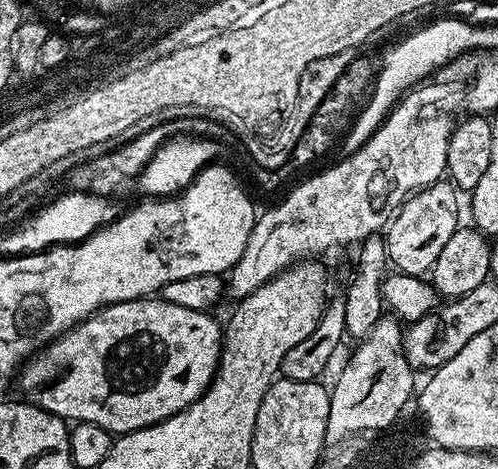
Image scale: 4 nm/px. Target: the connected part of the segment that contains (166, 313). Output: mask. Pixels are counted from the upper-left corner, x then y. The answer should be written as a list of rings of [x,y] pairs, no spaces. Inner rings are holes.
[[[147,296],[104,306],[83,322],[79,322],[77,326],[73,326],[71,330],[58,335],[53,342],[47,342],[36,356],[27,358],[17,375],[16,386],[22,389],[21,397],[33,406],[44,408],[58,418],[65,418],[74,424],[79,422],[96,424],[107,430],[111,436],[136,432],[140,428],[148,428],[152,424],[168,420],[168,416],[188,408],[210,386],[210,381],[214,379],[214,374],[218,370],[218,358],[222,354],[222,335],[224,333],[223,327],[220,322],[213,318],[214,316],[213,313],[205,310],[180,308],[180,304],[168,304],[168,300],[164,300],[160,296]]]

